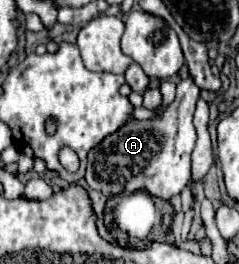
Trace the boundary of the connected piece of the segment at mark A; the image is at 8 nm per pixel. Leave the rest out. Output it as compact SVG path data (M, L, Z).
M185 78L177 84L175 100L163 108L155 120L129 120L119 130L105 136L95 148L89 150L85 174L87 184L105 196L147 190L155 198L171 200L181 194L191 178L191 152L197 142L193 126L197 98L199 88Z

